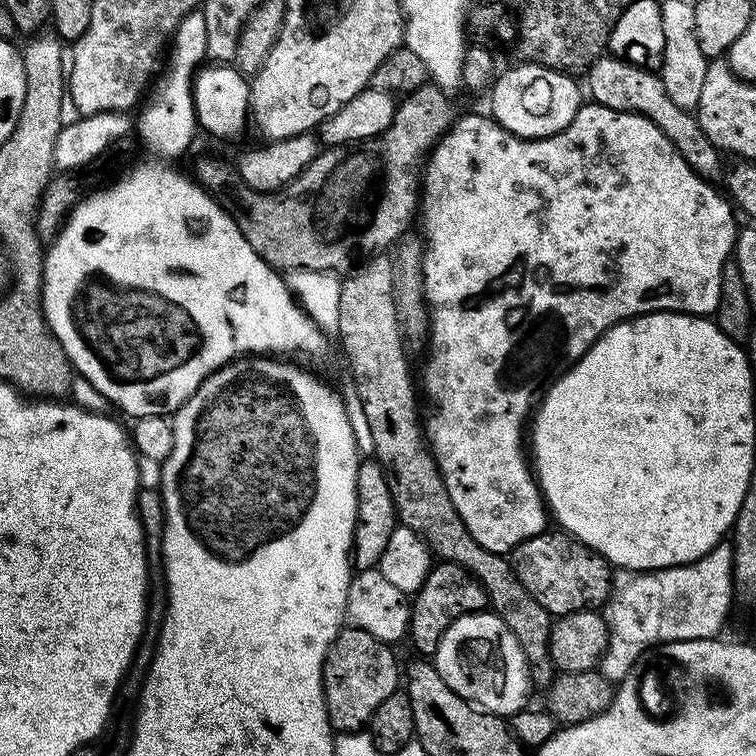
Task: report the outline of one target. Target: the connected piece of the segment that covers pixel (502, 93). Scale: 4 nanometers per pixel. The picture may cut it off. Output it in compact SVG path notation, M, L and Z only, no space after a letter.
M517 63L517 68L509 72L501 71L498 79L490 89L492 96L491 115L507 132L522 136L525 140L541 140L543 136L553 136L570 122L574 122L574 114L578 114L582 103L582 88L575 84L572 78L552 78L549 69L541 64Z

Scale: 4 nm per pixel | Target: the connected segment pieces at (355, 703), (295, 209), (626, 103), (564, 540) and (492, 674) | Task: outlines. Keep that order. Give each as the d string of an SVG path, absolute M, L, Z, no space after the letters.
M341 627L324 659L324 705L337 733L361 731L379 704L401 687L402 668L396 665L392 651L389 645L374 638L374 634L366 634L366 630Z
M425 82L418 90L407 93L397 103L396 113L390 122L390 126L382 134L378 134L373 140L362 140L348 147L328 146L323 150L317 151L316 157L304 167L303 172L292 181L287 190L281 191L279 195L275 192L259 192L250 186L246 186L246 182L242 182L239 172L235 171L233 165L223 164L220 160L200 160L196 164L196 172L194 176L199 183L203 184L212 198L221 204L225 210L232 216L233 222L238 226L238 230L242 230L242 238L246 238L246 242L250 242L250 246L254 246L254 250L261 256L271 268L277 270L299 270L305 268L314 272L330 272L333 274L347 274L357 267L361 262L367 262L374 256L387 253L388 247L407 230L412 224L412 215L418 212L418 193L422 188L422 169L426 164L426 157L436 147L436 141L448 131L453 123L452 104L449 93L444 89L437 87L436 84Z
M605 54L586 69L587 76L586 92L587 95L588 92L592 95L589 97L595 103L619 112L636 112L639 116L650 118L650 122L654 122L654 126L658 126L658 130L662 130L662 134L666 134L666 138L670 138L674 150L678 154L682 154L682 158L686 158L686 162L690 166L690 170L694 170L694 174L698 174L703 180L709 182L721 179L720 159L722 159L722 153L720 149L714 146L714 142L710 142L710 138L706 138L695 115L689 109L677 106L671 100L670 94L666 94L666 86L655 71L639 68L624 60L619 60L614 55Z
M545 530L539 536L530 538L522 542L510 553L510 563L518 582L530 590L534 602L538 602L548 611L548 615L559 618L566 614L575 612L590 612L600 610L604 607L605 600L612 593L612 578L614 569L608 561L604 560L592 548L581 544L578 540L573 540L571 536L563 531Z
M491 610L475 612L453 622L436 644L434 663L438 674L442 674L446 686L450 686L450 690L454 690L464 700L471 700L477 708L483 708L485 712L495 712L498 716L510 718L529 703L528 663L518 646L518 638L514 638L514 634L510 634L510 630L502 622L502 618L498 618Z

